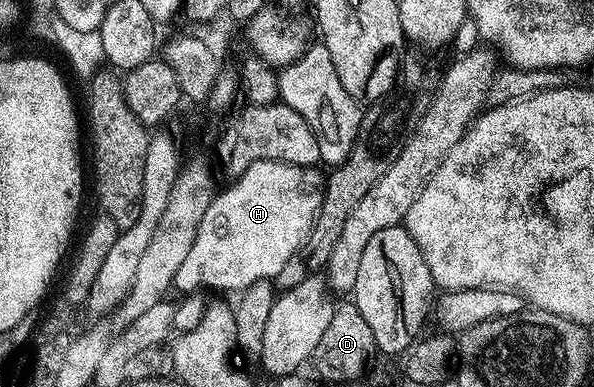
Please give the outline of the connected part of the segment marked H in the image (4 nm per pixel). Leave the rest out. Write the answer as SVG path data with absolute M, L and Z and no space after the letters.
M260 161L259 163L251 163L251 167L247 167L247 171L243 171L243 175L236 178L225 190L218 192L214 196L211 207L207 207L207 215L203 215L203 223L199 223L199 235L195 235L195 243L191 243L191 251L187 255L187 259L183 259L183 263L179 266L179 271L173 280L174 286L179 290L182 289L182 294L189 295L194 291L206 285L209 289L234 289L240 291L246 289L251 283L256 281L268 281L276 279L279 271L283 271L283 266L287 264L287 259L291 259L291 255L295 255L295 251L299 251L301 246L309 238L309 232L313 230L313 224L317 218L317 213L321 209L323 203L323 195L325 194L325 183L327 180L326 174L320 173L320 168L312 165L292 165L291 163L283 163L282 161Z

